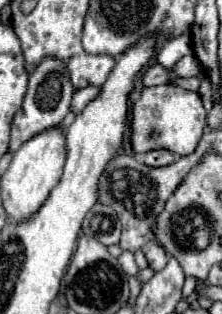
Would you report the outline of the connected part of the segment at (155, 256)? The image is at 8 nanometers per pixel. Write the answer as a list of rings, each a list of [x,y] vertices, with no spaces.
[[[157,240],[143,246],[143,254],[145,254],[145,258],[147,258],[147,262],[153,270],[161,270],[167,264],[167,254],[165,254],[163,246]]]

